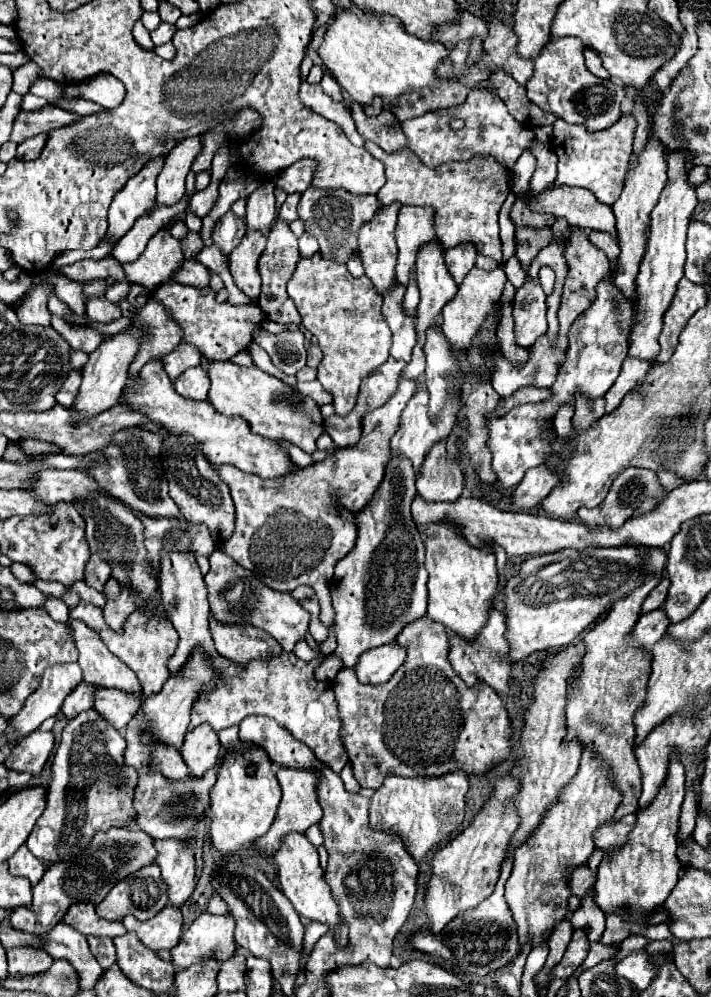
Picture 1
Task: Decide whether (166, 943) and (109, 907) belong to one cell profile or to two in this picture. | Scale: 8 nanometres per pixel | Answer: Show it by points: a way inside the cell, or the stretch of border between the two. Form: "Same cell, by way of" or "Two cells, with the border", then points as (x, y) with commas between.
Two cells, with the border (122, 921), (129, 915), (135, 916), (141, 921), (149, 920), (171, 903)

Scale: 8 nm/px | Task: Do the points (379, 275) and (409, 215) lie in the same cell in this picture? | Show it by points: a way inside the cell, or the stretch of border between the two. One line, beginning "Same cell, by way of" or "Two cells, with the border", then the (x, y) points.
Two cells, with the border (397, 283), (396, 266), (398, 263), (398, 251), (395, 229), (397, 224), (397, 217), (401, 206)

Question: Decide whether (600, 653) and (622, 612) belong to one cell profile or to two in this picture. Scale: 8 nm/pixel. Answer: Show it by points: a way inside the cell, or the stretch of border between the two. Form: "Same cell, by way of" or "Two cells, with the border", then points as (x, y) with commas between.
Same cell, by way of (601, 631)

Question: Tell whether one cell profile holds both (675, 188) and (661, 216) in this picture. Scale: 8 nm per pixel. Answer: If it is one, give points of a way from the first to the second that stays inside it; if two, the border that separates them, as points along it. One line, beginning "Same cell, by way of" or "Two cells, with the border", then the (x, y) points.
Same cell, by way of (672, 204)

